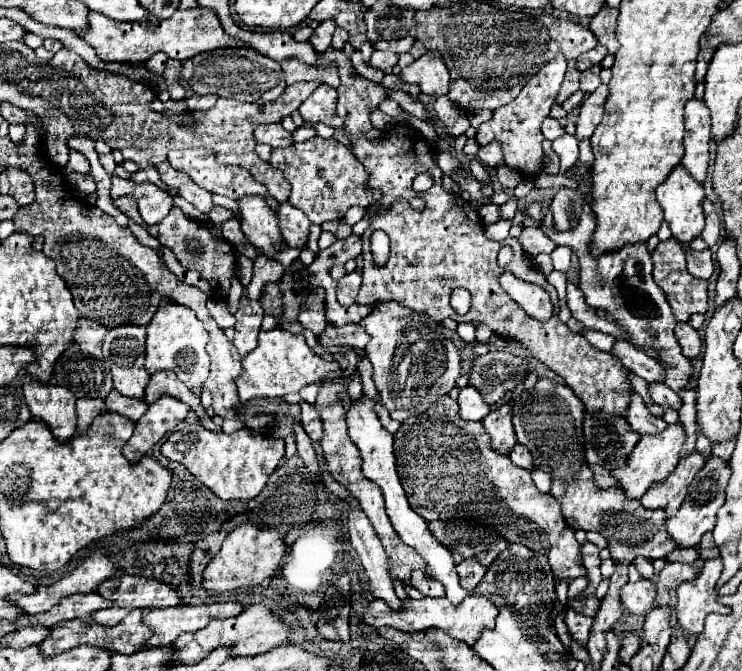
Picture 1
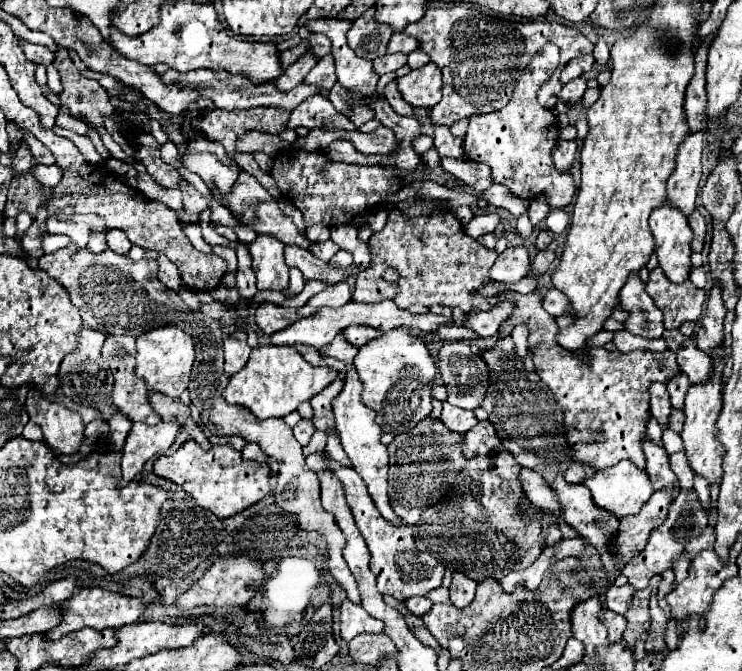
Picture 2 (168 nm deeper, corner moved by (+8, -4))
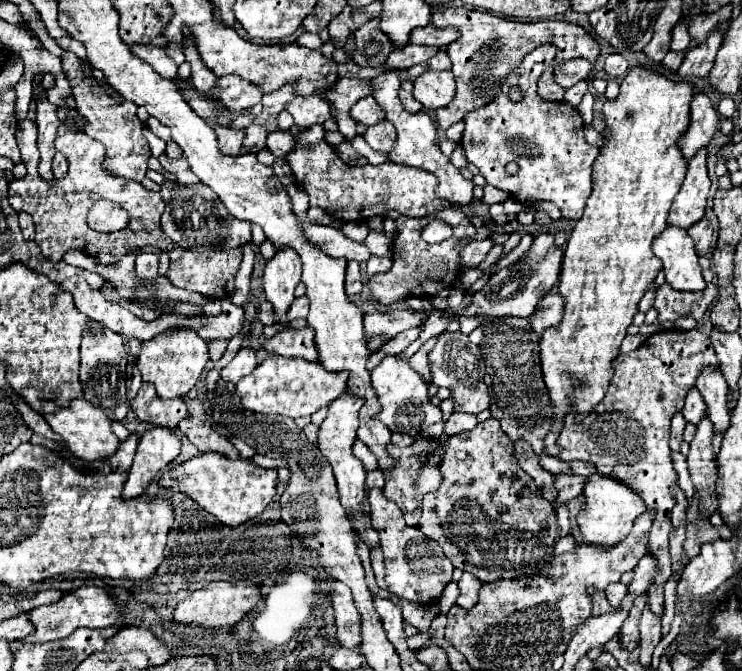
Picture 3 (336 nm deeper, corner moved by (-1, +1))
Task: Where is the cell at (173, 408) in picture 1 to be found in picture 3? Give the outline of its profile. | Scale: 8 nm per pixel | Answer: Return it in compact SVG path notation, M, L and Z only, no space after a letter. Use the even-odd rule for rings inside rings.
M153 427L143 431L129 477L123 489L123 497L143 495L155 475L169 465L181 451L181 437L167 427Z

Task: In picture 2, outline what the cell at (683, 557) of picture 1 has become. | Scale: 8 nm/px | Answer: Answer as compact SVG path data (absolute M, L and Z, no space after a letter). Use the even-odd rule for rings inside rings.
M707 529L703 532L699 537L690 540L690 542L686 543L685 552L690 556L690 558L694 558L698 553L708 550L714 549L715 544L715 533L713 529Z

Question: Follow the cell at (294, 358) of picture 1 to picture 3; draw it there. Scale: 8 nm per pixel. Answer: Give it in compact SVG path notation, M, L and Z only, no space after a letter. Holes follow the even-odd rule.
M269 355L263 363L255 367L247 377L243 377L235 391L241 397L245 409L255 413L279 413L291 419L313 415L317 409L329 405L335 397L343 395L347 387L347 371L327 371L317 361L305 361L301 357L281 357Z

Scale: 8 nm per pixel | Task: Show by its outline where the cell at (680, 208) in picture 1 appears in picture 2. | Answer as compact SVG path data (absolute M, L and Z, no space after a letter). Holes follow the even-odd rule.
M664 204L662 208L656 208L650 216L650 230L654 236L658 266L662 268L666 278L674 284L686 282L692 270L692 230L686 216L678 208Z

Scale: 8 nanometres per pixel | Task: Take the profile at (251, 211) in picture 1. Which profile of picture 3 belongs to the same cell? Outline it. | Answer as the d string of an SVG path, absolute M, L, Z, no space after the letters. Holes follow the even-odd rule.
M291 247L277 249L275 255L265 265L263 289L265 289L267 301L273 303L279 323L287 323L285 313L291 301L295 299L293 291L299 281L301 281L301 265L295 249Z

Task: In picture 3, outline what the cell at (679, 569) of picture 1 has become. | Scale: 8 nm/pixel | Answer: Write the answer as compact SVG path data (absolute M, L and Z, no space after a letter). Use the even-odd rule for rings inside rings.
M646 593L637 596L629 611L629 617L625 619L625 623L621 627L621 645L627 651L633 651L639 645L639 619L641 619L646 603Z

